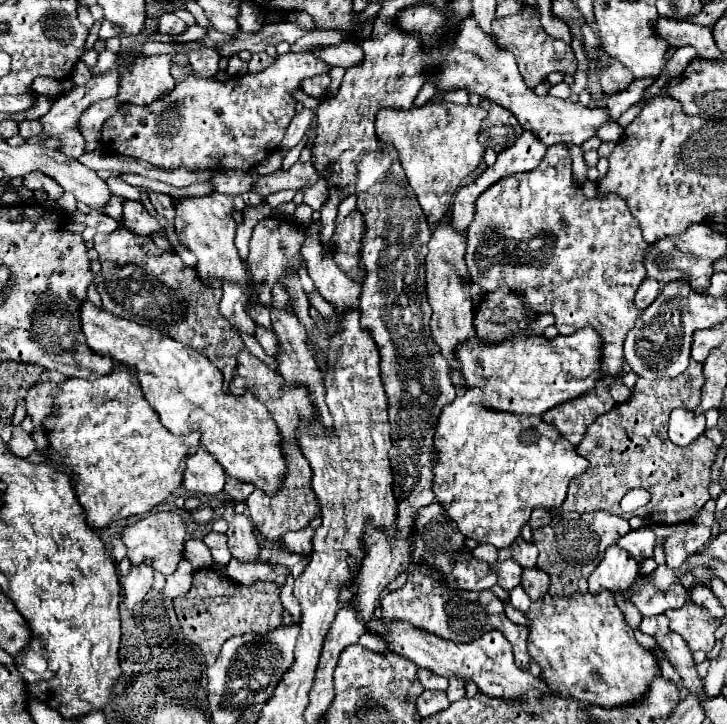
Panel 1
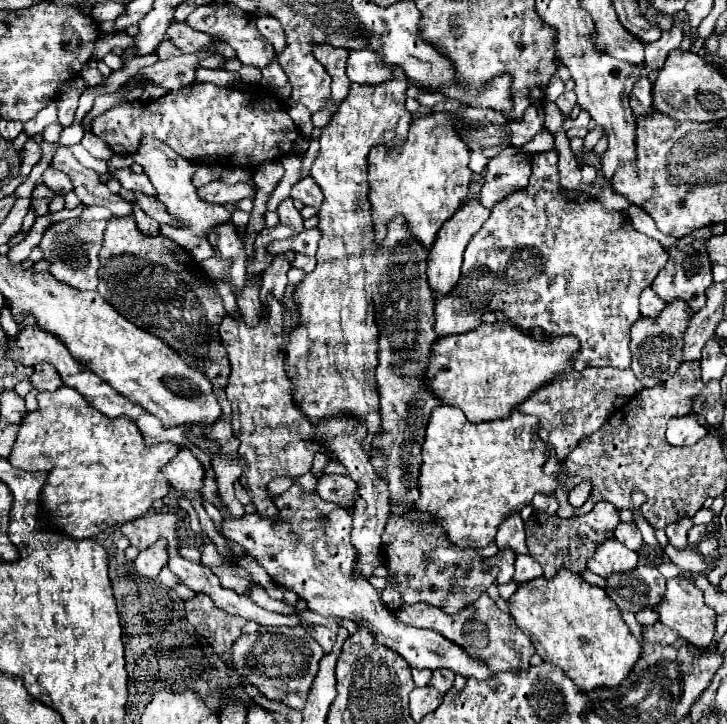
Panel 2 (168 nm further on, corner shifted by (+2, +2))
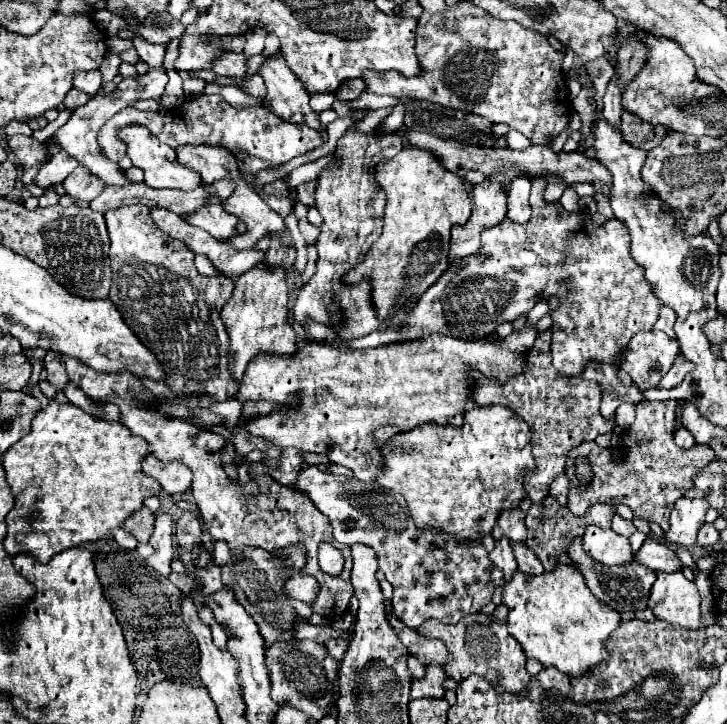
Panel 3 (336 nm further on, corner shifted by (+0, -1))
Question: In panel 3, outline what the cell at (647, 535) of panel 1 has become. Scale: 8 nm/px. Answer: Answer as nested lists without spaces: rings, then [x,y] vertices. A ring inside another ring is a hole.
[[[614,515],[614,519],[612,519],[612,529],[614,529],[618,535],[624,535],[624,537],[630,537],[630,535],[636,531],[636,527],[632,525],[632,521],[626,521],[626,519],[618,517],[618,515]]]

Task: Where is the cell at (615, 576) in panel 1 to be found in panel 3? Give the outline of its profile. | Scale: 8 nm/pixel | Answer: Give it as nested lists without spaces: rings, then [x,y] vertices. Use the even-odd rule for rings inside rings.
[[[588,525],[582,539],[584,539],[584,551],[592,559],[596,559],[608,567],[632,563],[632,549],[630,549],[628,539],[614,533],[612,529]]]

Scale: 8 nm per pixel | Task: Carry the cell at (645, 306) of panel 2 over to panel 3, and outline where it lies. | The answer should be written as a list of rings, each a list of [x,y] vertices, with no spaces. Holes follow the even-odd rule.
[[[662,305],[662,307],[660,307],[660,319],[654,323],[654,327],[652,327],[652,329],[660,329],[660,331],[664,331],[666,335],[674,337],[674,331],[672,331],[674,321],[676,321],[674,311],[672,311],[670,307],[664,307],[664,305]]]

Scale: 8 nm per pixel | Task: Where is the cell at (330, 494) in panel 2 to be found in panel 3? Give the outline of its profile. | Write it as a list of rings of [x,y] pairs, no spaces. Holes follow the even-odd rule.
[[[310,465],[300,469],[296,489],[308,495],[312,503],[330,517],[338,543],[364,543],[378,553],[380,571],[394,587],[394,615],[410,629],[418,629],[428,617],[440,623],[458,623],[466,615],[478,613],[492,601],[494,587],[504,585],[502,571],[488,559],[488,551],[482,543],[446,539],[444,535],[414,529],[404,499],[384,491],[378,483],[366,485],[356,477],[322,473],[318,467]],[[398,515],[408,519],[402,529],[398,529]]]

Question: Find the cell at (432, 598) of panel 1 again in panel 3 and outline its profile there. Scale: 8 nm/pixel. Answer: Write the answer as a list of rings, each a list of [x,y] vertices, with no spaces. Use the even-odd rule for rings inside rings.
[[[478,613],[478,617],[472,623],[456,623],[456,625],[444,625],[436,619],[426,619],[418,629],[420,635],[428,639],[442,639],[454,655],[454,665],[444,667],[448,671],[448,677],[454,677],[456,681],[466,679],[470,673],[476,673],[480,677],[490,679],[498,691],[512,691],[518,693],[526,689],[530,681],[530,673],[526,671],[526,653],[520,649],[522,645],[516,643],[516,639],[508,633],[508,623],[504,619],[496,619],[494,615]]]

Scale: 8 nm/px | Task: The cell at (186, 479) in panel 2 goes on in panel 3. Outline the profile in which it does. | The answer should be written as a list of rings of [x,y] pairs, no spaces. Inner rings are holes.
[[[152,453],[144,459],[142,463],[142,471],[156,479],[162,489],[170,495],[182,495],[190,489],[192,485],[192,471],[184,465],[184,463],[176,463],[176,461],[170,461],[170,463],[162,463],[158,457],[154,457]]]

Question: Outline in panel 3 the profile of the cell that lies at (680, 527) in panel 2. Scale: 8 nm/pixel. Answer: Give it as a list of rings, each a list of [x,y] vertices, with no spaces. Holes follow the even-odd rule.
[[[678,499],[672,507],[670,529],[666,531],[666,539],[674,545],[692,547],[696,543],[698,529],[704,525],[704,515],[708,507],[710,505],[706,499]]]

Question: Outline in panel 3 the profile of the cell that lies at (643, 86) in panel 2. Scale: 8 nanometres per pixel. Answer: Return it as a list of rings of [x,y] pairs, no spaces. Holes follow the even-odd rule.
[[[630,111],[622,113],[622,129],[624,129],[624,139],[632,143],[640,143],[640,147],[644,147],[646,151],[652,149],[652,145],[658,143],[658,139],[662,139],[664,133],[668,131],[662,125],[646,123],[644,119],[636,117]]]

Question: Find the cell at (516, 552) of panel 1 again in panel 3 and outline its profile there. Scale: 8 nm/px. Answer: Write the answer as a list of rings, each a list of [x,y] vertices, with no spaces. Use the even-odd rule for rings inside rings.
[[[520,509],[516,511],[506,511],[500,517],[500,523],[496,523],[492,537],[498,541],[502,537],[508,537],[512,543],[524,543],[526,541],[526,523],[524,523],[524,513]]]

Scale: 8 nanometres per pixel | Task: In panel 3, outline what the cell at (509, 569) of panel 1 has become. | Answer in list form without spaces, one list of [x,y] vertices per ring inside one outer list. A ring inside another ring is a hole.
[[[502,537],[500,541],[496,541],[496,547],[494,547],[492,553],[489,553],[489,558],[498,569],[502,569],[504,581],[510,581],[512,575],[516,573],[518,565],[516,565],[516,559],[514,559],[514,555],[512,555],[510,541],[508,541],[506,537]]]

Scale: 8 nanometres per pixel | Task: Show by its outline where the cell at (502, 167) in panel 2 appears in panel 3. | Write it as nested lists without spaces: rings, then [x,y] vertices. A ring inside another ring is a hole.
[[[526,175],[516,177],[508,189],[508,213],[506,217],[512,221],[528,221],[530,219],[530,205],[528,205],[528,195],[530,195],[530,179]]]

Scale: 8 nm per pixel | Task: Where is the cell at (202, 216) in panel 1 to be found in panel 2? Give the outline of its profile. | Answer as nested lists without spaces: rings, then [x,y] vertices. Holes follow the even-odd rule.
[[[144,136],[140,140],[140,148],[138,152],[134,154],[134,162],[138,162],[144,172],[148,174],[150,182],[154,184],[156,188],[156,198],[168,208],[168,212],[172,216],[176,216],[178,220],[184,222],[184,228],[192,234],[202,234],[222,222],[228,222],[230,220],[230,214],[224,206],[218,206],[218,204],[208,204],[208,202],[202,202],[196,194],[196,188],[192,184],[192,176],[196,174],[198,170],[198,164],[182,158],[180,154],[176,154],[172,148],[168,148],[168,144],[152,138],[152,136]]]

